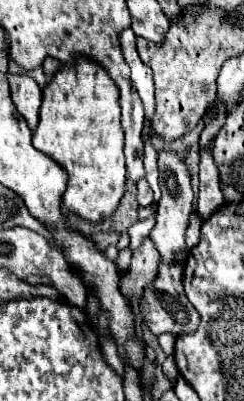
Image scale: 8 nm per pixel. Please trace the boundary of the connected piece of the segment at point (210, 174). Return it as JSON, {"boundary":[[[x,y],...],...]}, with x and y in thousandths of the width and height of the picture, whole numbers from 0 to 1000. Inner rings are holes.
{"boundary":[[[840,374],[824,389],[816,449],[824,459],[816,459],[816,484],[807,484],[807,534],[824,534],[832,549],[848,549],[881,524],[898,524],[906,509],[922,509],[865,374]]]}

